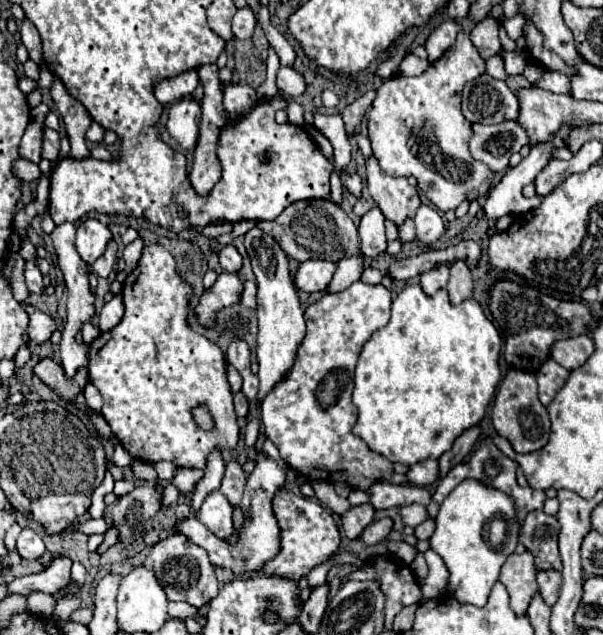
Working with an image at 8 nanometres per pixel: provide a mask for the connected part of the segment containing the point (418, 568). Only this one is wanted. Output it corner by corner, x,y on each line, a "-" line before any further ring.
419,552
417,554
417,558
413,560
413,564
411,564
411,570
413,570
413,574
415,574
415,578
421,582
421,580
425,580
425,576
427,576
427,572
429,572
429,568
427,568
427,564
425,564
425,558
423,558
423,554

